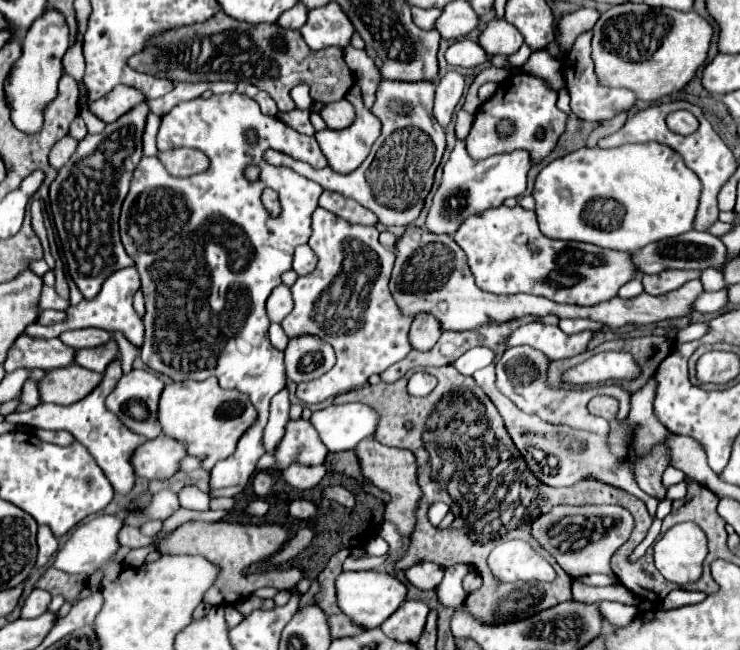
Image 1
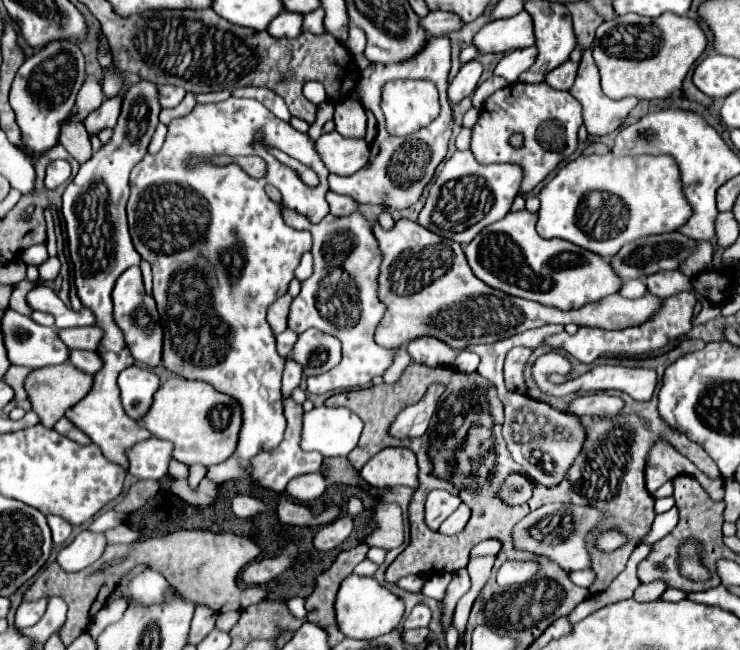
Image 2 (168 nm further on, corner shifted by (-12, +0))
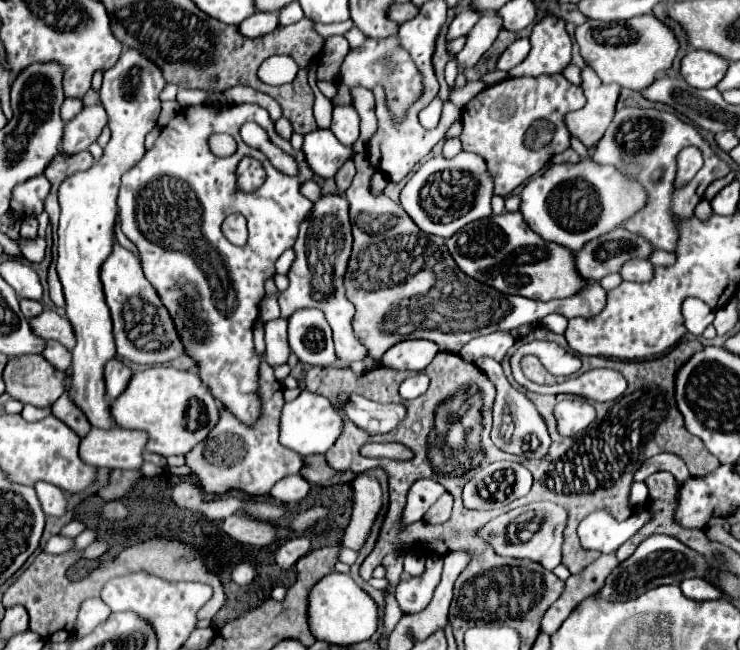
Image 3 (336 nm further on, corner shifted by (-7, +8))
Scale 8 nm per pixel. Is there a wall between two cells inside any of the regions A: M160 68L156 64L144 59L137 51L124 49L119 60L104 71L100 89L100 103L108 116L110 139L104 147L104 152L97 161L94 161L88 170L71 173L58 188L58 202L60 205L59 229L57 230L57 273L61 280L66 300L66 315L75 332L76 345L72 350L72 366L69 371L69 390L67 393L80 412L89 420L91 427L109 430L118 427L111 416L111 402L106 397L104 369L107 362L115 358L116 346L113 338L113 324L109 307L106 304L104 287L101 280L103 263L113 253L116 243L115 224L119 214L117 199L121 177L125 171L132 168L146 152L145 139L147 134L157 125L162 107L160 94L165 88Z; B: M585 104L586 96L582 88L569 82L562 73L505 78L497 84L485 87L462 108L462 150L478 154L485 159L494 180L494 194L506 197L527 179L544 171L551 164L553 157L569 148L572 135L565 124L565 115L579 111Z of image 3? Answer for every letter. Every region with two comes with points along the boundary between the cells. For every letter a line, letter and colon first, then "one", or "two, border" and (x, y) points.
A: one
B: one

